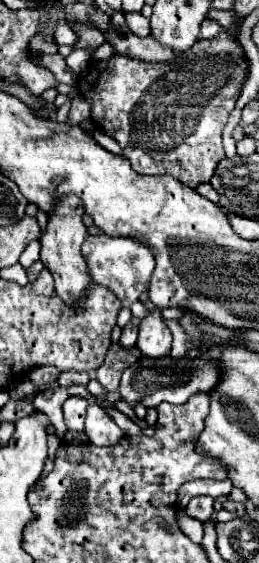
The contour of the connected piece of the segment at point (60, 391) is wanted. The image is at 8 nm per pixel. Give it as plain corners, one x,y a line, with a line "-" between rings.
56,386
52,390
46,390
42,394
38,394
34,398
34,408
42,414
46,414
52,422
52,426
56,428
56,436
62,440
62,436
68,432
64,420
62,420
62,404
64,400
72,398
72,396
80,396
80,398
86,398
90,400
92,394
88,392
86,386

